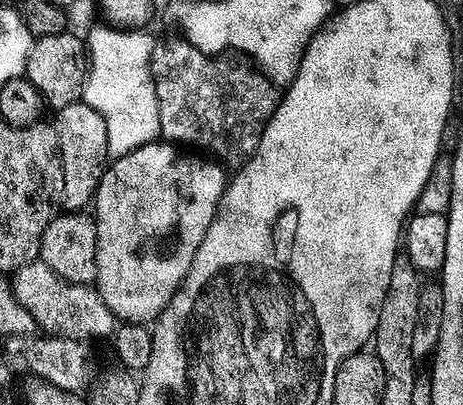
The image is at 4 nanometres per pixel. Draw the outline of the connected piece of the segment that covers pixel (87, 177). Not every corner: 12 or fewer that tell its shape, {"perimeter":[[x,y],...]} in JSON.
{"perimeter":[[58,109],[63,208],[83,210],[109,167],[105,118]]}

